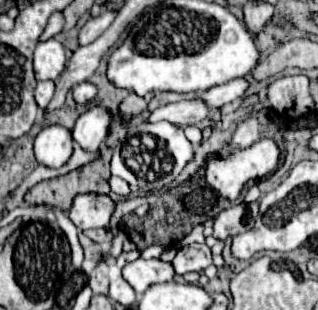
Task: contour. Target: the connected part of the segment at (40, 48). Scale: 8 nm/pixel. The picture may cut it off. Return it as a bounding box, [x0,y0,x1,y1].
[33,40,65,80]

